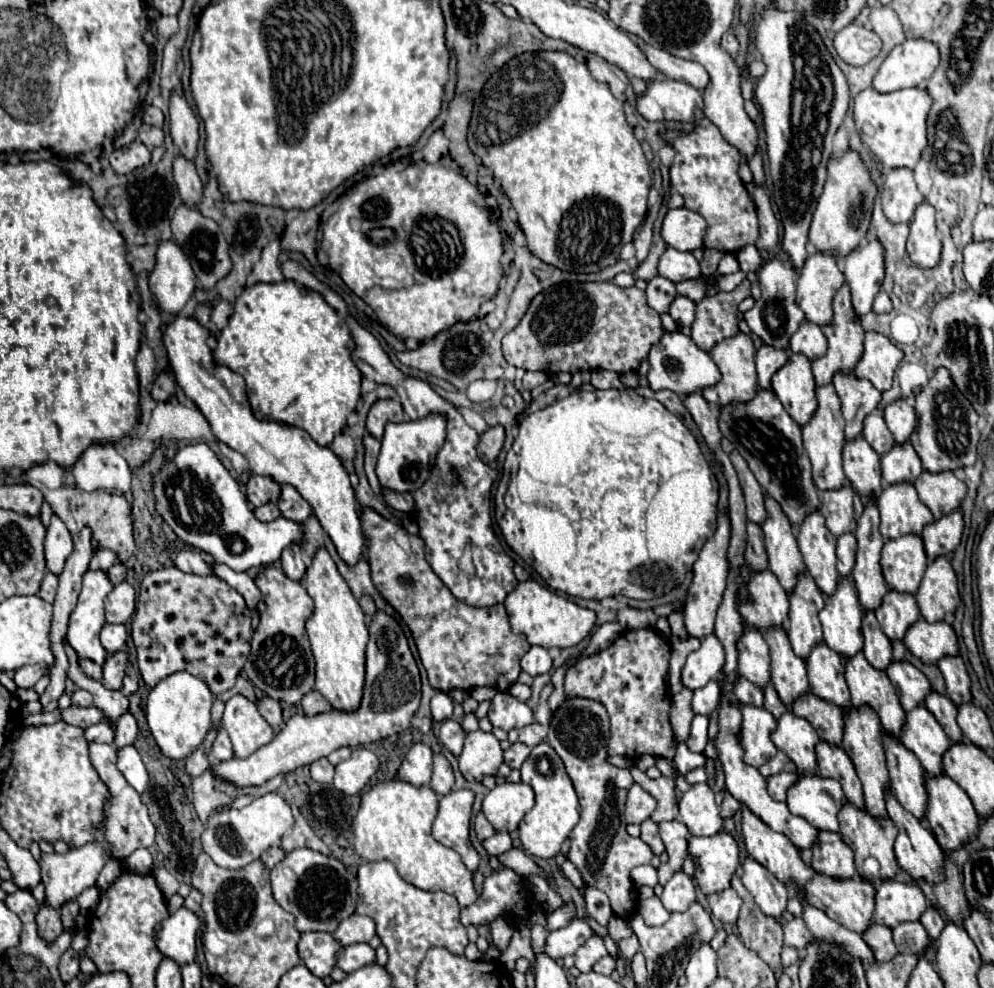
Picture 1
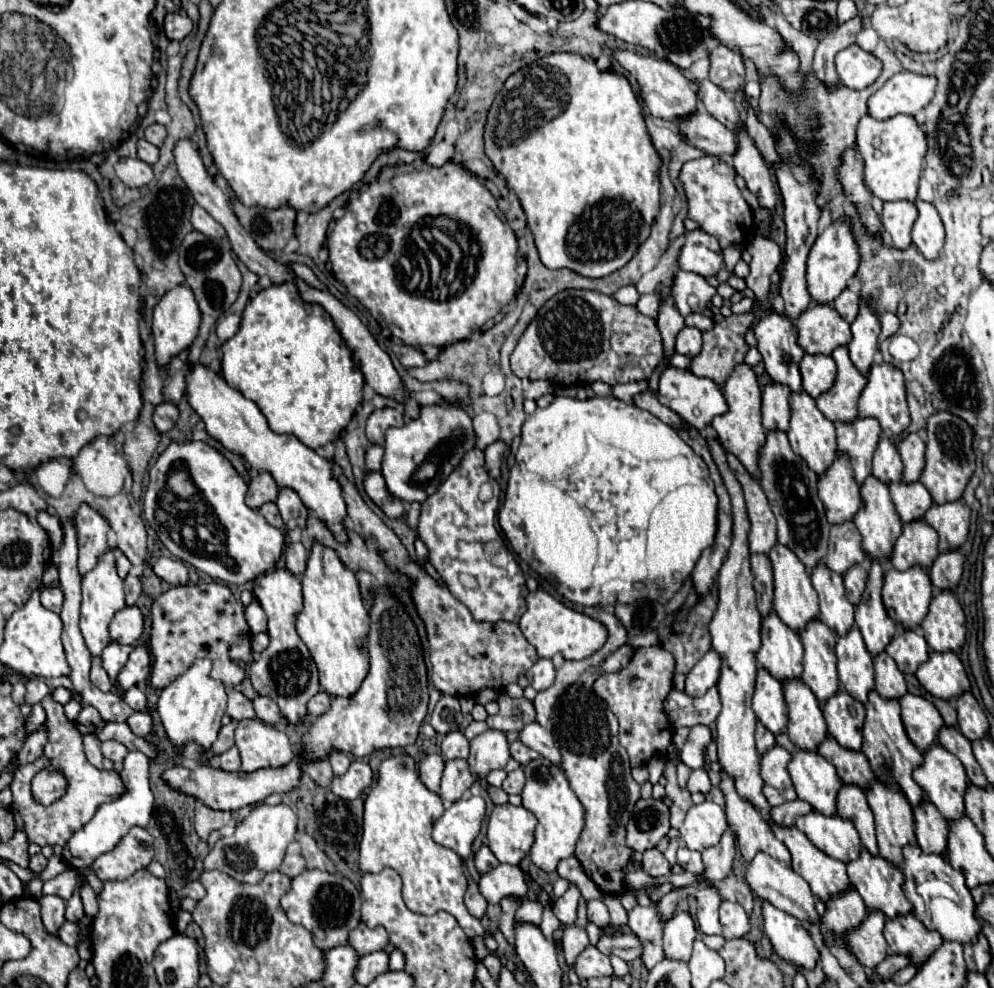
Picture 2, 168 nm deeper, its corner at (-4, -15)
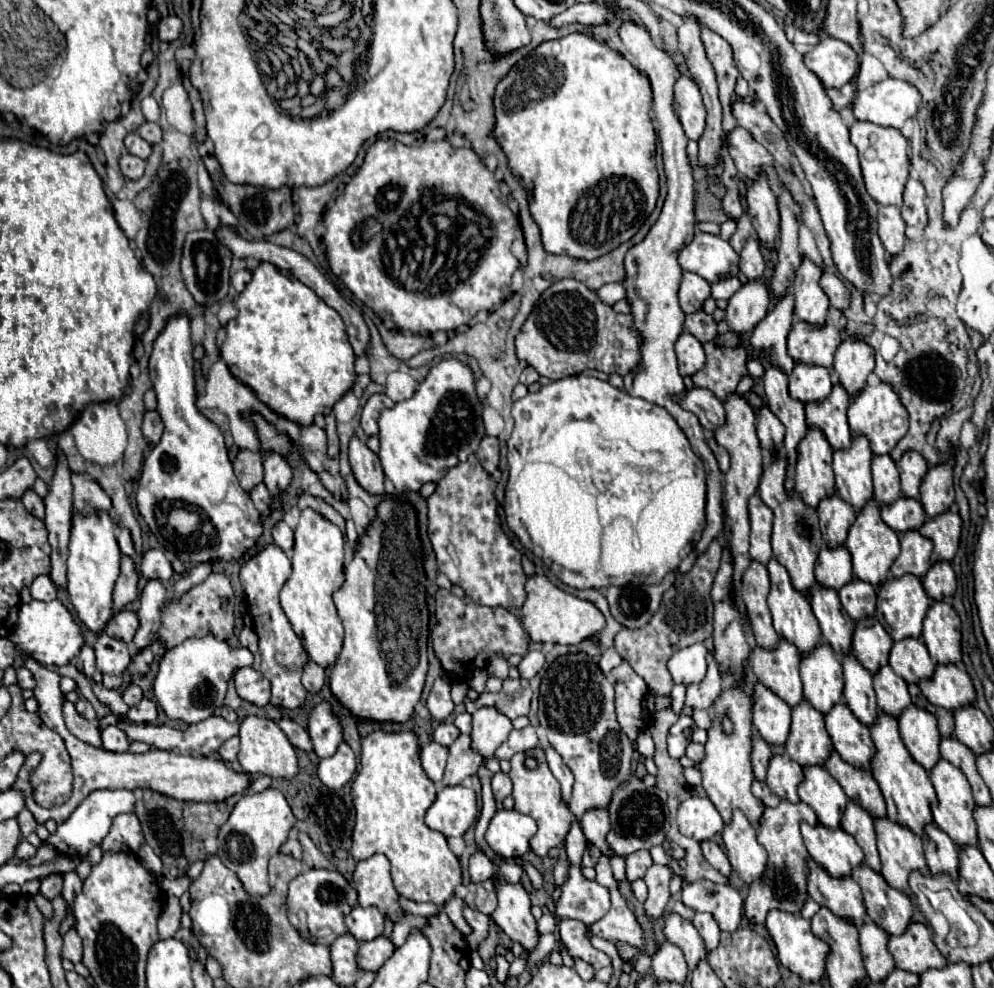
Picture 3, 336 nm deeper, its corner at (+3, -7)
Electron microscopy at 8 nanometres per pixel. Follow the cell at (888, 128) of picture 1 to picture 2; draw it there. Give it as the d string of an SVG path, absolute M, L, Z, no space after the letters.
M865 115L857 127L857 149L865 159L865 185L875 197L883 201L915 201L923 171L923 157L927 153L927 137L915 117L895 115L891 119L879 121L871 115Z

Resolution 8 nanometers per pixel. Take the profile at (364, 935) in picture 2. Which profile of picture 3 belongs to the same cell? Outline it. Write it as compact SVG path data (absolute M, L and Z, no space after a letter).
M356 905L346 915L346 927L358 941L372 941L384 933L384 915L378 907Z

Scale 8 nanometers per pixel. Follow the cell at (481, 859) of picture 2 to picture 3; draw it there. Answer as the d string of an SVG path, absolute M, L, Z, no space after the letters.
M474 853L470 857L470 879L472 883L484 883L494 875L496 867L484 853Z

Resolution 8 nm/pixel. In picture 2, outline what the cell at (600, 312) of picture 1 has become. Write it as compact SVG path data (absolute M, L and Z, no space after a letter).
M567 289L551 297L529 323L511 355L511 371L521 379L545 379L555 387L569 387L593 381L617 385L649 379L661 359L663 341L655 319L639 313L635 305L621 305L609 295L585 289Z

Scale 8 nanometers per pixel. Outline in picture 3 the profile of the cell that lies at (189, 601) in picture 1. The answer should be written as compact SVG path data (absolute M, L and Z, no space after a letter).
M212 573L204 583L192 587L188 595L184 595L178 603L166 603L162 609L162 627L158 635L168 639L168 647L176 647L188 637L206 635L212 631L218 639L228 639L234 629L234 589L230 579L224 573Z

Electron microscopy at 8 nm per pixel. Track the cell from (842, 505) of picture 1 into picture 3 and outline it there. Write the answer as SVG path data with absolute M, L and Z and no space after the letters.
M824 547L816 561L816 583L822 587L840 591L844 585L852 581L852 559L846 547L838 547L836 551L828 551Z

